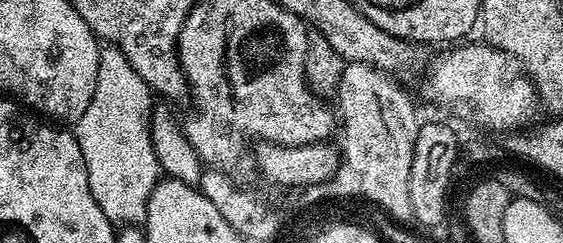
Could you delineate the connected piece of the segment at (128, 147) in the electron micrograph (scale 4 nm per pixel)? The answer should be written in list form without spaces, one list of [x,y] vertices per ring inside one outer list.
[[[115,47],[101,48],[94,99],[74,122],[74,132],[78,147],[82,147],[82,159],[86,159],[86,175],[98,207],[113,223],[124,227],[136,227],[143,222],[150,195],[162,179],[151,142],[152,100],[152,88],[130,67],[130,59]]]

